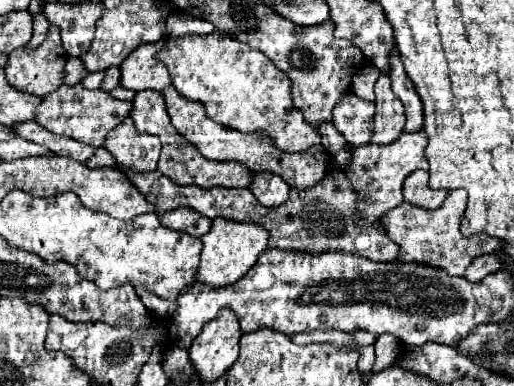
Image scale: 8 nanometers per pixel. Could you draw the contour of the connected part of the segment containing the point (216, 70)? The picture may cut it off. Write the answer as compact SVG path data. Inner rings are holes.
M214 30L212 34L184 34L180 38L166 38L166 46L156 54L160 62L170 70L174 88L184 94L186 98L200 102L214 122L222 126L230 126L238 132L260 132L262 136L268 136L276 148L284 152L304 152L312 146L320 144L320 132L314 126L308 126L304 118L300 118L300 110L292 106L292 82L290 78L272 66L272 62L260 54L258 50L248 48L244 42L238 42L238 38L228 36L224 30Z

